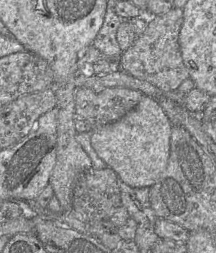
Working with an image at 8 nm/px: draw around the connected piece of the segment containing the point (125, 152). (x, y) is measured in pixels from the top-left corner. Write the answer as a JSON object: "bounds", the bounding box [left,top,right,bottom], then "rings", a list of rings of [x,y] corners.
{"bounds":[91,96,173,188],"rings":[[[144,96],[140,103],[123,118],[91,131],[91,144],[97,155],[113,169],[119,179],[132,188],[153,186],[163,174],[170,154],[170,143],[173,125],[168,116],[152,97]]]}

